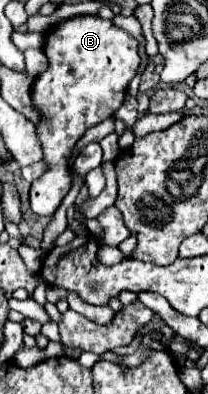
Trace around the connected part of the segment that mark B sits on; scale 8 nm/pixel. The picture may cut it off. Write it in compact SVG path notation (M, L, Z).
M73 16L57 26L51 26L45 32L45 44L43 52L49 60L49 66L45 72L41 72L33 86L31 86L31 102L35 110L39 112L39 122L35 124L37 138L43 148L43 164L47 166L43 176L39 176L31 184L31 210L41 216L53 216L55 210L59 208L61 200L67 196L71 190L71 166L69 158L75 150L75 144L79 138L85 134L87 128L103 122L105 118L113 116L119 106L125 100L129 82L135 78L139 70L139 54L137 54L137 40L129 36L125 30L117 28L111 20L103 20L99 16Z

